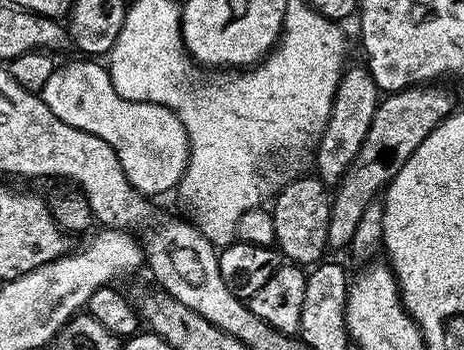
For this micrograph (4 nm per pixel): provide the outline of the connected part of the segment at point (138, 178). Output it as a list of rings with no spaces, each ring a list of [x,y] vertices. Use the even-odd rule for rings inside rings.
[[[78,57],[76,61],[70,61],[64,65],[59,64],[40,92],[49,112],[55,114],[66,125],[80,129],[82,132],[92,133],[106,144],[112,145],[125,177],[142,195],[155,197],[154,195],[164,193],[172,187],[177,188],[181,184],[187,159],[190,156],[187,130],[184,129],[178,115],[166,106],[156,105],[155,102],[132,102],[120,97],[116,93],[115,86],[112,85],[109,68],[105,64],[98,63],[101,62]]]

